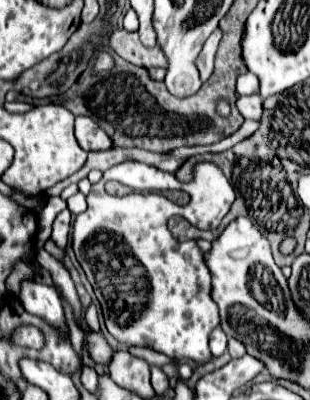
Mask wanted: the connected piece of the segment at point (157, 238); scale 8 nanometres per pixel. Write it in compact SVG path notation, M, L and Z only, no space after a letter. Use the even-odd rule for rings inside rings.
M199 162L195 166L195 190L191 190L190 201L184 206L167 200L159 192L131 192L123 198L109 196L105 192L105 182L107 176L103 176L101 182L93 184L91 194L87 196L89 208L73 222L73 250L95 290L109 334L121 344L147 346L173 360L191 360L195 364L213 360L207 342L211 330L219 326L219 312L215 302L211 300L211 274L197 244L176 240L167 228L167 220L183 213L181 216L197 228L217 228L235 200L231 182L223 176L219 166L211 164L209 176L205 162ZM127 242L131 242L131 248L125 246Z

